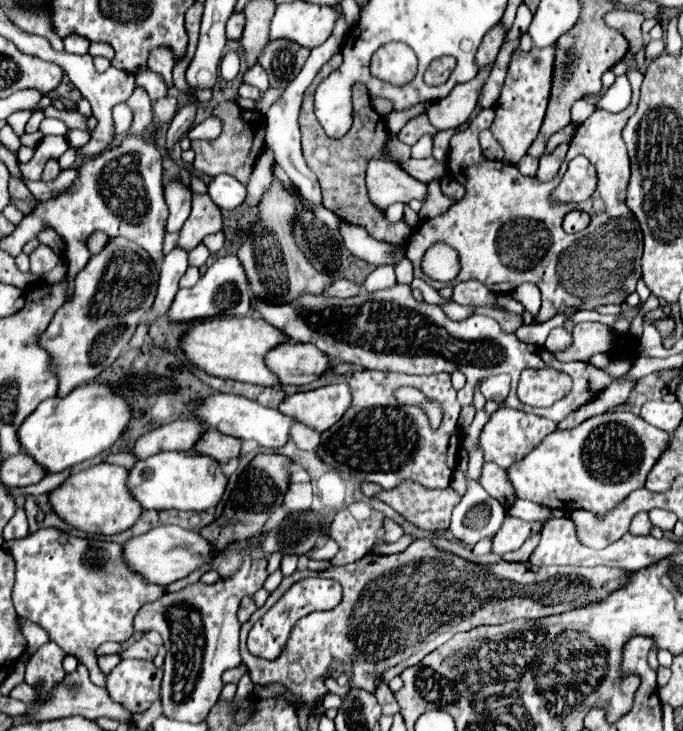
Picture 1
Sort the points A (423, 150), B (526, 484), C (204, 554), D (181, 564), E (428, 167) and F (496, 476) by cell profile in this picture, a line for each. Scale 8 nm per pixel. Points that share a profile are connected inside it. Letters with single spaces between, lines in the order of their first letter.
A
B
C D
E
F

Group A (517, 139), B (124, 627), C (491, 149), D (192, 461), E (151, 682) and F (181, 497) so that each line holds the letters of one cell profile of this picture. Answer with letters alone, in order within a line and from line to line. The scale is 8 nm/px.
A
B
C
D F
E

